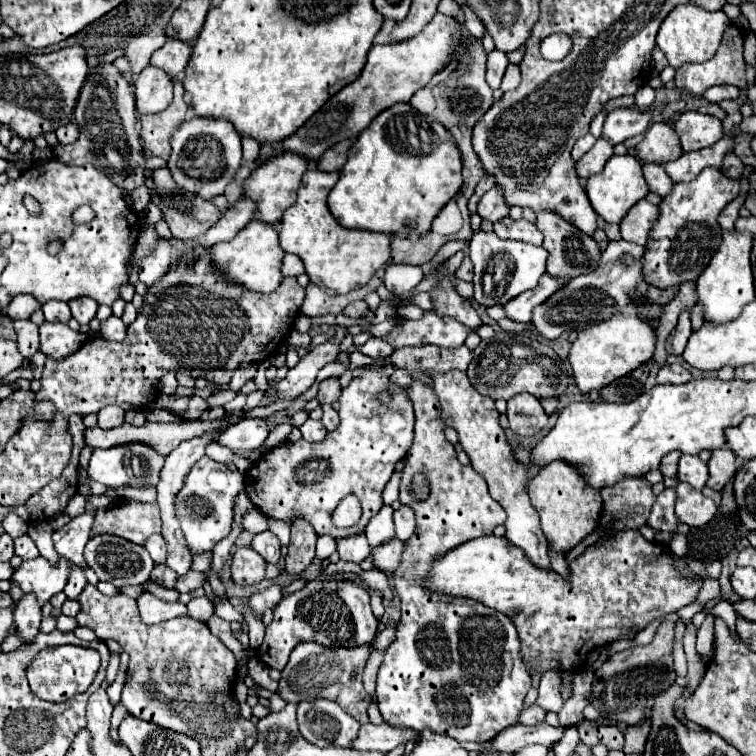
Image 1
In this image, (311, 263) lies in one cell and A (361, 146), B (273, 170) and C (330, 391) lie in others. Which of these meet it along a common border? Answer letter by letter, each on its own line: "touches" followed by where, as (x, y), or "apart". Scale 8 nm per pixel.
A: touches (344, 225)
B: touches (296, 195)
C: apart

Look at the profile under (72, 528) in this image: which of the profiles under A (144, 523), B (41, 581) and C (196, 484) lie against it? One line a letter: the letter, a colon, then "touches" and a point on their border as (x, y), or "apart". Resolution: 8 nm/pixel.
A: touches (92, 525)
B: touches (66, 559)
C: apart

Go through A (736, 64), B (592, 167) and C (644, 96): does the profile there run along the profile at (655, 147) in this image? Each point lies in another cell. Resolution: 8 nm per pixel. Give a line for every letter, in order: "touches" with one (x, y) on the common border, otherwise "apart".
A: apart
B: apart
C: apart

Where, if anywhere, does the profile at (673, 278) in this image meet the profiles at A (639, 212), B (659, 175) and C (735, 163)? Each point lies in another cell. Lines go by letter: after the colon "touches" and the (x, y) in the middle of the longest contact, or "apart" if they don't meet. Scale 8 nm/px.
A: touches (653, 226)
B: touches (671, 191)
C: touches (727, 176)

